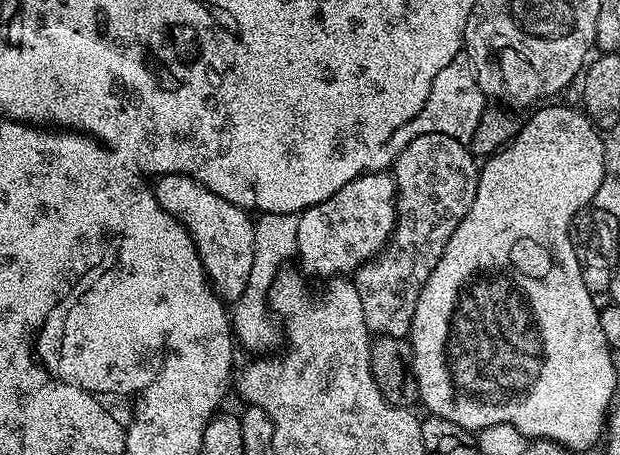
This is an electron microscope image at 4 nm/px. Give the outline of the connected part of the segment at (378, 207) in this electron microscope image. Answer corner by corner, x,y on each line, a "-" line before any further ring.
376,172
361,173
330,199
299,214
296,253
305,274
321,273
324,279
352,275
384,250
396,226
396,183
391,172

